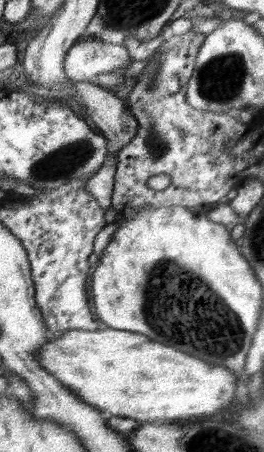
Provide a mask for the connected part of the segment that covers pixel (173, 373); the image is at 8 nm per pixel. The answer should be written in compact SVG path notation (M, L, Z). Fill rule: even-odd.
M69 330L61 338L52 337L37 350L37 361L43 369L64 384L77 397L108 417L127 417L140 423L155 419L177 420L189 416L211 416L227 412L233 406L237 390L237 374L223 366L211 366L199 358L183 354L171 346L149 340L145 334L124 330Z

